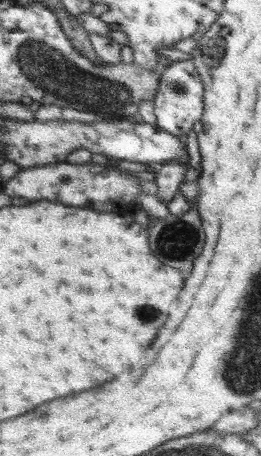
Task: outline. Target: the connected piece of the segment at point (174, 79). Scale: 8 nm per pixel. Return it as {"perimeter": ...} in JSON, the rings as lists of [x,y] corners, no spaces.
{"perimeter":[[[193,58],[173,61],[173,64],[163,67],[158,93],[153,96],[153,102],[155,103],[155,114],[160,129],[181,138],[194,130],[194,124],[200,122],[204,116],[206,96],[203,78],[199,74]]]}

